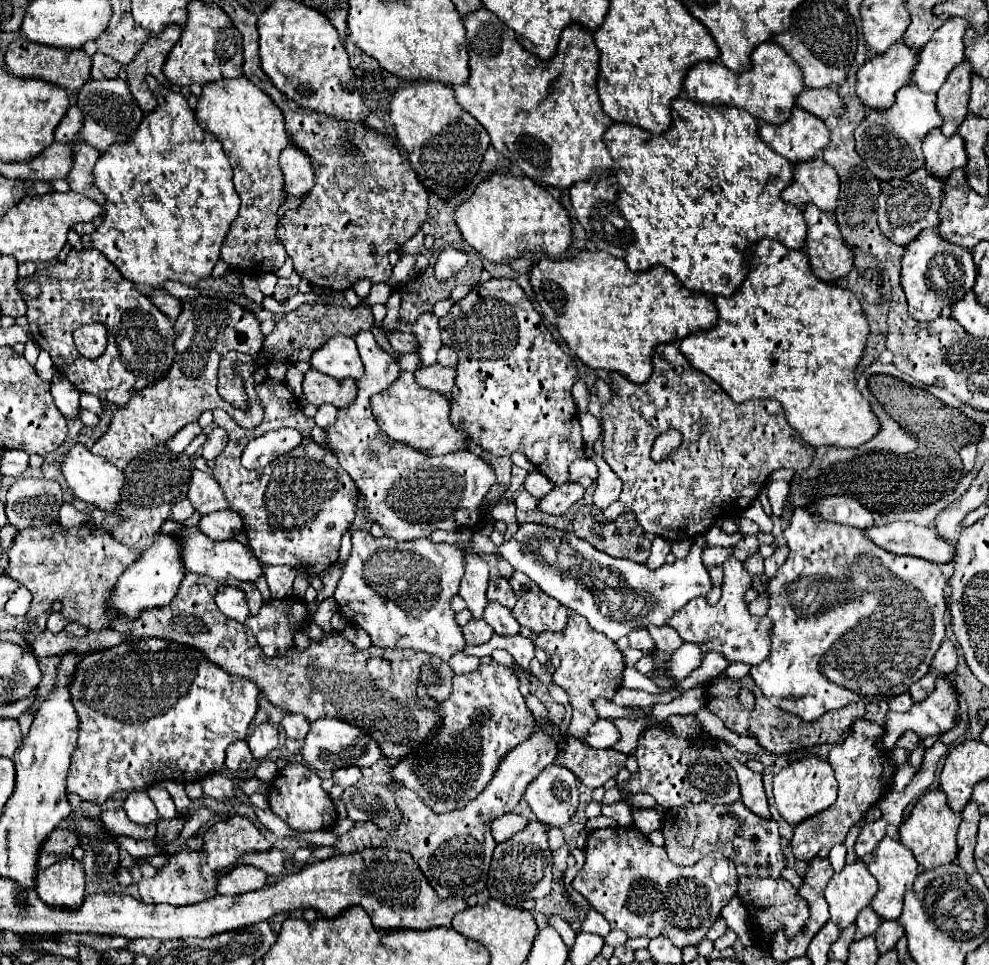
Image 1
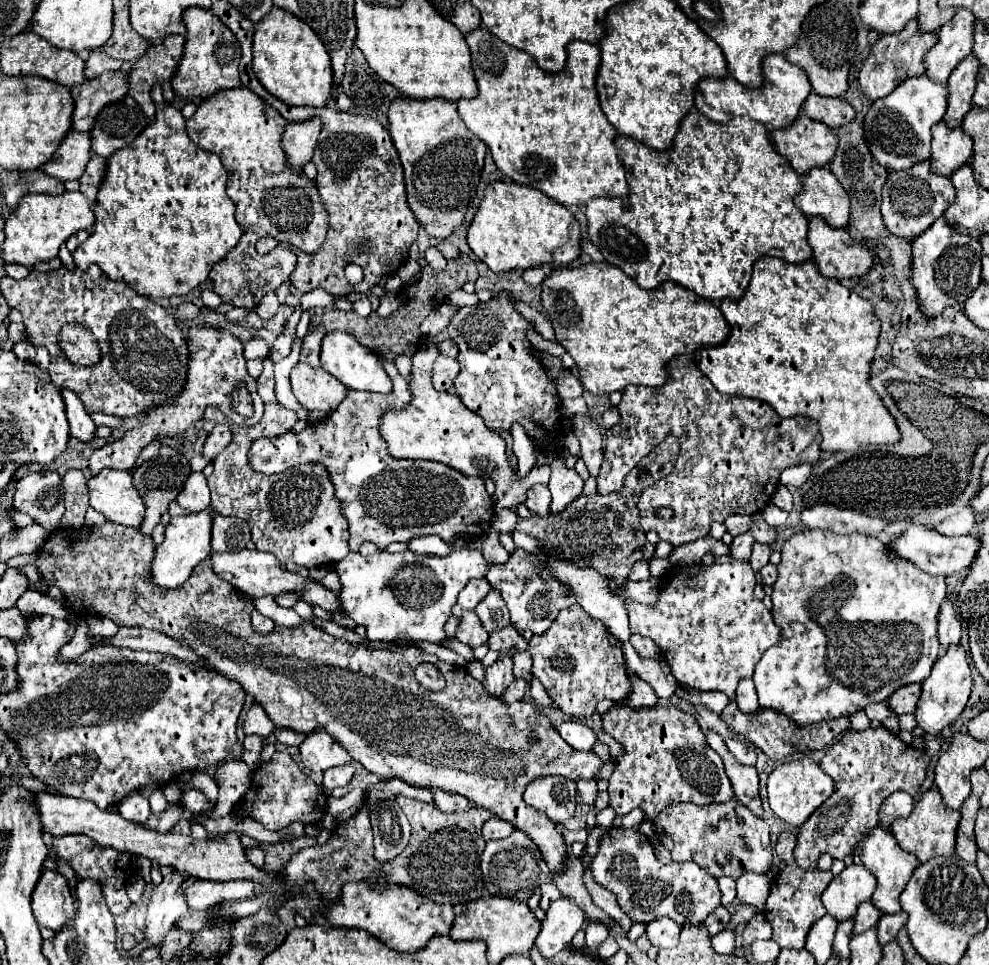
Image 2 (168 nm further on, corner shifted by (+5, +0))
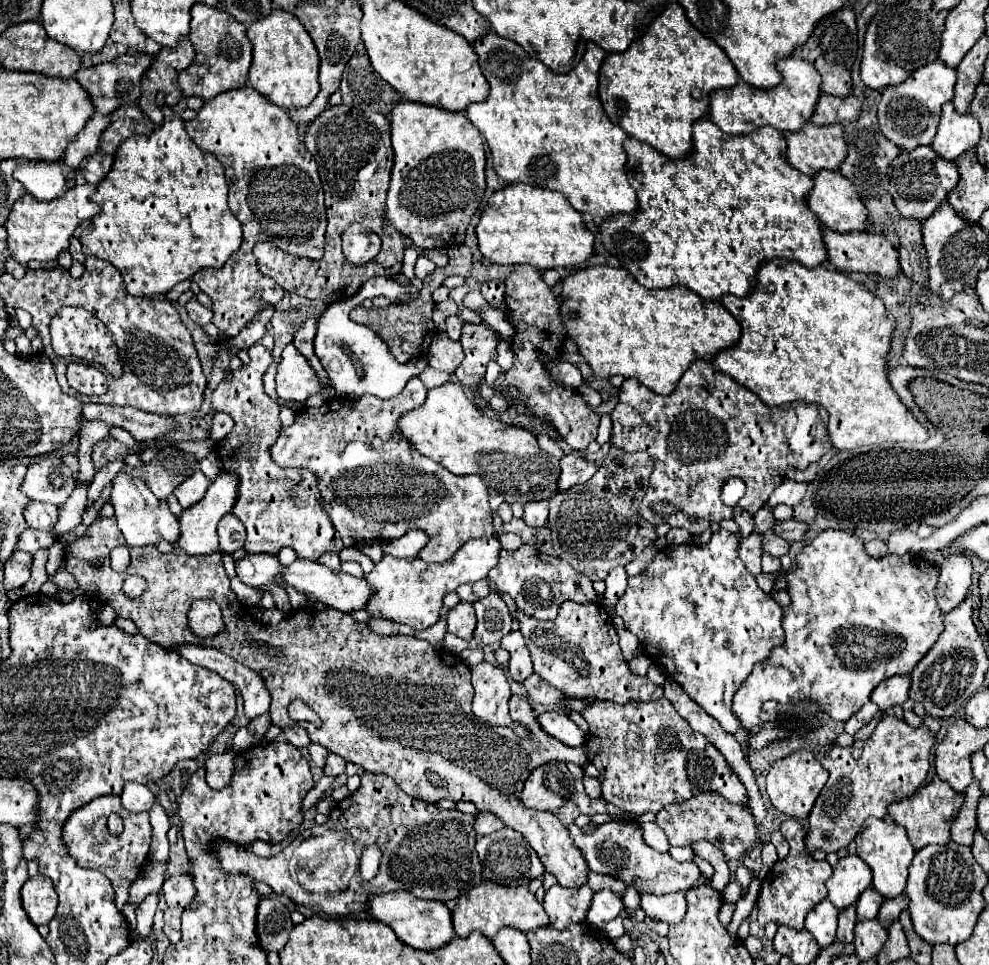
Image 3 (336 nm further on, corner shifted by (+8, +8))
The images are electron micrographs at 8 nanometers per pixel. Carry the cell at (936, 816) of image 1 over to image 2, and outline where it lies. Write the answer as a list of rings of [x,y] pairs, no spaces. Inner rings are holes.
[[[931,788],[921,796],[921,800],[915,804],[913,812],[907,818],[899,818],[891,824],[891,832],[897,844],[905,852],[913,854],[919,862],[927,862],[935,856],[951,856],[955,852],[955,830],[957,830],[959,818],[961,814],[957,810],[943,806],[939,790]]]

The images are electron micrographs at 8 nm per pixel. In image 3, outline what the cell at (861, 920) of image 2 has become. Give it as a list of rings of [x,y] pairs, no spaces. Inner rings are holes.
[[[866,888],[860,894],[858,902],[856,902],[858,920],[872,920],[872,918],[876,918],[882,902],[884,902],[884,896],[880,896],[880,892],[876,892],[874,888]]]

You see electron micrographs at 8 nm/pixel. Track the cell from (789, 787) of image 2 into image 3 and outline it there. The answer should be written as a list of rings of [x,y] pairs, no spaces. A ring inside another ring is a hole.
[[[798,750],[782,760],[776,760],[770,766],[770,772],[766,776],[766,792],[774,808],[784,812],[792,818],[808,818],[822,786],[828,780],[828,772],[822,768],[822,764],[816,760],[816,756],[810,750]]]

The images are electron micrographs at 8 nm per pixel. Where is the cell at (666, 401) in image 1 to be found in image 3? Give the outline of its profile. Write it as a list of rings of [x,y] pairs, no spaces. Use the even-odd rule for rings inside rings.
[[[696,360],[684,372],[674,394],[670,396],[654,394],[638,380],[626,378],[620,386],[618,398],[620,402],[612,412],[614,426],[612,426],[610,442],[626,452],[644,450],[658,464],[658,470],[652,472],[652,476],[656,476],[654,480],[656,486],[648,488],[642,500],[640,514],[652,524],[668,522],[670,526],[684,528],[690,534],[702,534],[704,530],[710,528],[712,522],[720,522],[724,518],[734,516],[734,508],[726,506],[720,498],[722,484],[728,478],[740,478],[746,484],[746,494],[740,500],[740,508],[750,514],[756,514],[768,502],[774,488],[782,484],[790,468],[806,470],[812,462],[818,462],[826,452],[832,450],[832,444],[828,440],[828,430],[826,430],[828,412],[824,408],[806,402],[796,402],[788,406],[768,406],[754,392],[750,392],[742,384],[736,384],[736,380],[724,376],[722,372],[718,372],[710,360]],[[656,502],[676,504],[682,508],[682,512],[670,516],[654,514],[652,506]]]

